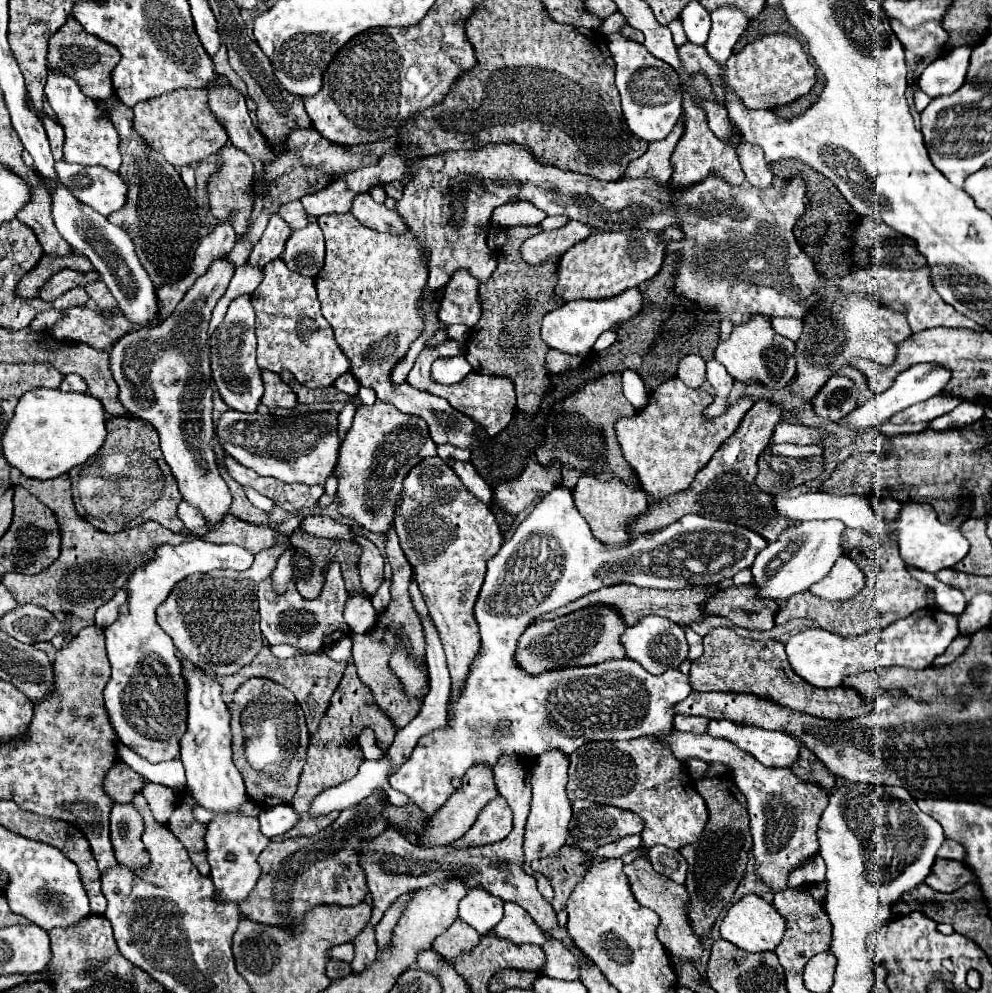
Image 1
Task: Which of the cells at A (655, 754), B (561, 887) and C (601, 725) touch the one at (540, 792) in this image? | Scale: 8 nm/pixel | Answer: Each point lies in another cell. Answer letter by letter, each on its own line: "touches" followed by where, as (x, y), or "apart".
A: touches (567, 779)
B: touches (547, 856)
C: touches (549, 749)

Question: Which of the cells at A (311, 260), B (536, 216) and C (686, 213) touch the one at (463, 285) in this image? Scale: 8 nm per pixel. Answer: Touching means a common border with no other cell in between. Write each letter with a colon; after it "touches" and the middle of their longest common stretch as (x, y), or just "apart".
A: apart
B: apart
C: touches (464, 269)

